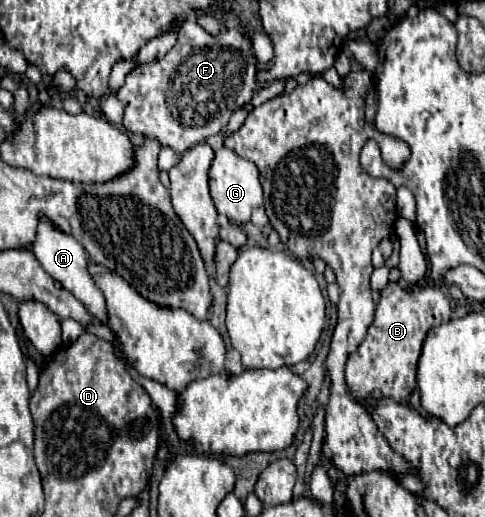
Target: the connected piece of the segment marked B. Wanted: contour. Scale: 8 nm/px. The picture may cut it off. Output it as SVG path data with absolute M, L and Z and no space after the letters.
M388 283L380 291L380 301L376 305L376 317L368 327L364 341L348 355L346 361L346 383L354 399L370 409L372 399L390 397L396 403L406 403L416 389L416 363L420 349L430 327L446 323L452 319L452 303L448 293L440 285L418 285L412 291Z

